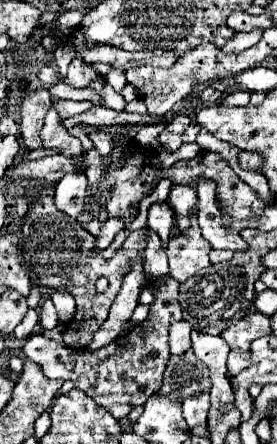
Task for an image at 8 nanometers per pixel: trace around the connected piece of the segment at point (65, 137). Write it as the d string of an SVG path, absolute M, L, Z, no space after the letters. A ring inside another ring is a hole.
M54 106L46 114L46 122L42 128L42 142L44 142L44 148L58 148L66 156L80 156L82 154L80 140L74 140L74 136L70 136L66 132Z

